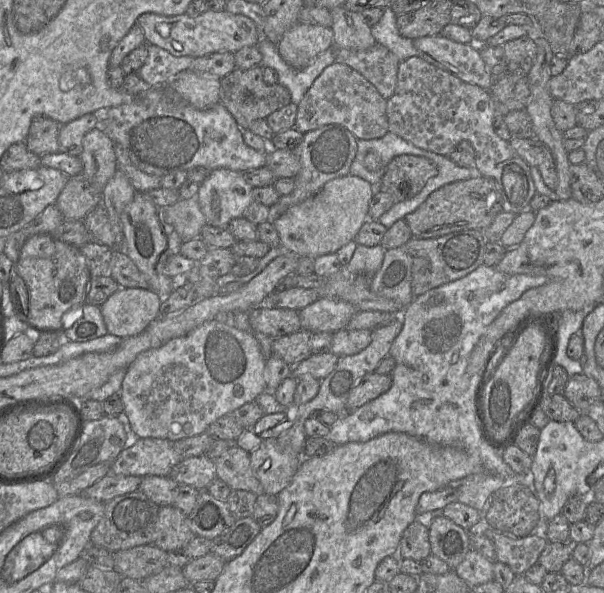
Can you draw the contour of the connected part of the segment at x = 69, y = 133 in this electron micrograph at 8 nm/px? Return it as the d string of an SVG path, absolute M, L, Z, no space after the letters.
M92 113L62 125L58 135L59 152L79 157L83 148L83 137L97 126L97 117Z

